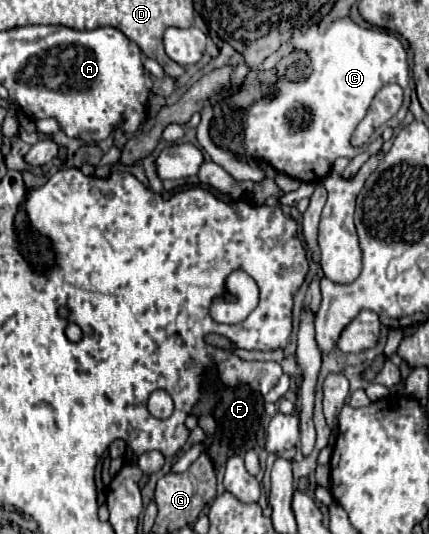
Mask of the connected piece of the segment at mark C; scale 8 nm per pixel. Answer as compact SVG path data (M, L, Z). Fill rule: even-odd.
M349 17L335 21L325 33L319 33L317 25L311 25L303 33L295 33L291 43L295 51L307 53L313 71L303 83L279 77L271 97L253 105L245 129L245 153L297 181L317 183L329 175L337 157L349 157L349 153L355 157L365 149L365 145L353 147L351 135L383 85L397 83L409 93L407 53L393 33L363 29ZM301 107L311 109L313 119L307 129L291 127L287 121L287 111Z

